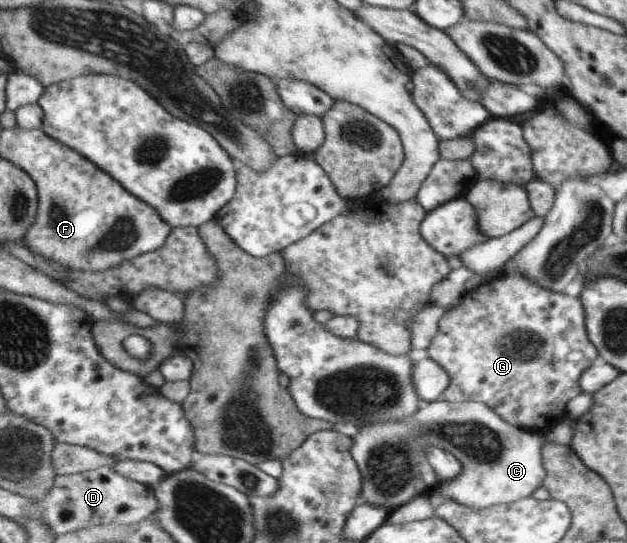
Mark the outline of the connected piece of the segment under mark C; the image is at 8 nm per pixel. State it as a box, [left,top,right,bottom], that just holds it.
[350,399,575,513]

